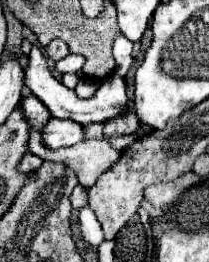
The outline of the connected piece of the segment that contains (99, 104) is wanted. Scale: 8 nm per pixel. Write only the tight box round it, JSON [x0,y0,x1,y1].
[25,60,127,124]

